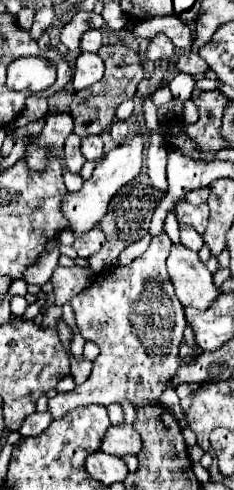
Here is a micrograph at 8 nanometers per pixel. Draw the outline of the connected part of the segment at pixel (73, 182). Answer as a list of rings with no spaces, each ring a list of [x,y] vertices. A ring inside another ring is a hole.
[[[63,166],[63,178],[65,178],[65,186],[67,186],[67,190],[69,190],[69,192],[79,190],[79,188],[81,188],[81,184],[83,184],[81,176],[79,176],[79,174],[71,174],[65,166]]]

